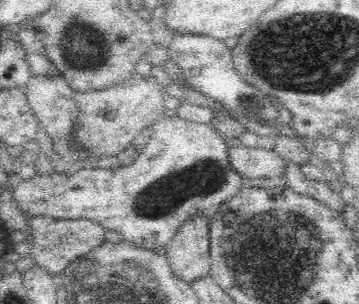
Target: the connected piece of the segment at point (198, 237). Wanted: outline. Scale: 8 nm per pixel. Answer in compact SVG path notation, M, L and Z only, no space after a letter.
M199 213L187 219L163 250L175 276L189 284L210 274L209 217Z

